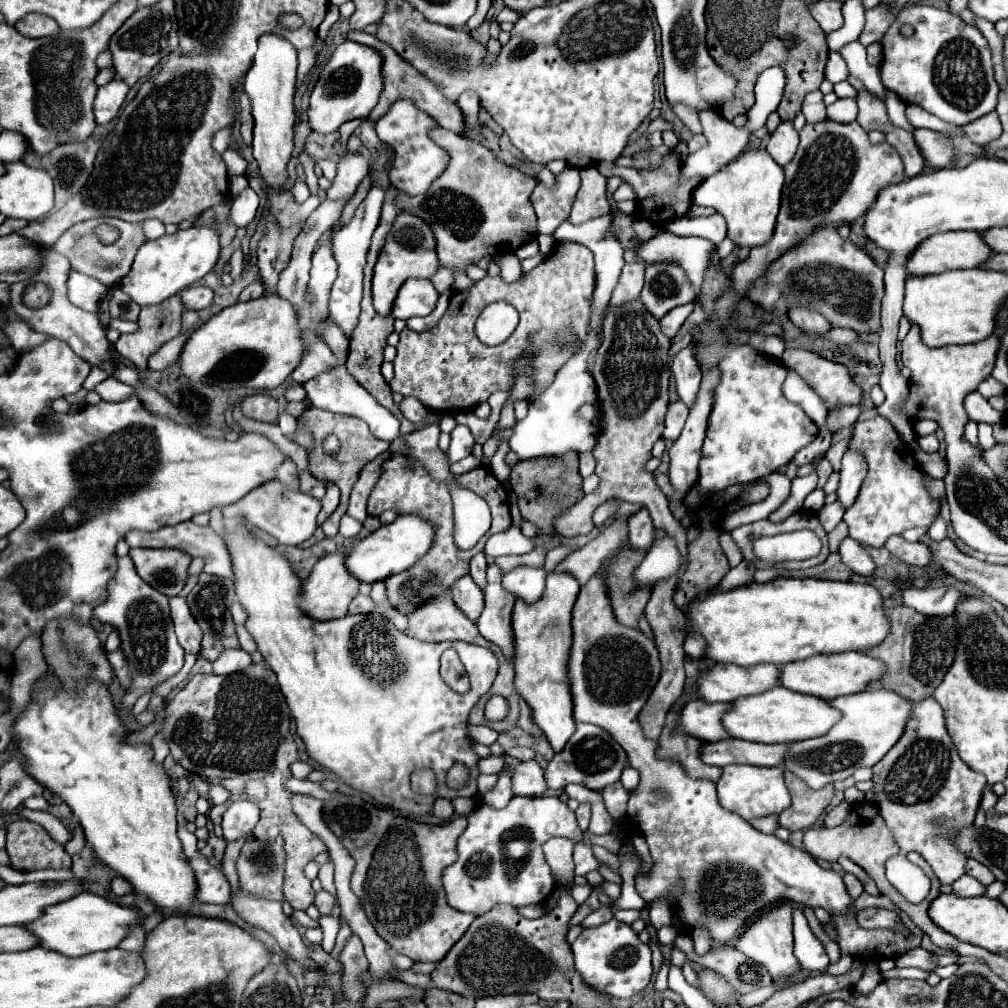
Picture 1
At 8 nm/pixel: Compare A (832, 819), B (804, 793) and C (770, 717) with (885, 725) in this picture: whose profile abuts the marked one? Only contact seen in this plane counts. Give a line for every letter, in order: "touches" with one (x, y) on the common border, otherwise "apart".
A: apart
B: touches (806, 783)
C: touches (826, 731)

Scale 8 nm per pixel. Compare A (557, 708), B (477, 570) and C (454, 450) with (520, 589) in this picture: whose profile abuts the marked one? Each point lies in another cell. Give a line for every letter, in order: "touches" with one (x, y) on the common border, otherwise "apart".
A: touches (540, 595)
B: apart
C: apart

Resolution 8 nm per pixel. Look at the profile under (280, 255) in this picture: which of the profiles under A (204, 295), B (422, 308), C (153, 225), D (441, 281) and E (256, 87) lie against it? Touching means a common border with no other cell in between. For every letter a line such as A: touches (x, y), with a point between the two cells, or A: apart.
A: apart
B: apart
C: apart
D: apart
E: touches (272, 189)

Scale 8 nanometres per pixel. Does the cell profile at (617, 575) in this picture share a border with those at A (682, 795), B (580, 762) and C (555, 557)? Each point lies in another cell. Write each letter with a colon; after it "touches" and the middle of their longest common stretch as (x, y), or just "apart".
A: touches (612, 605)
B: apart
C: apart

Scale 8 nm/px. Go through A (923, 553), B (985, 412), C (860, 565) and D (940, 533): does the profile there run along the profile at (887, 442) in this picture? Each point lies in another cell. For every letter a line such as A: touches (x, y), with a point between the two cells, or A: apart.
A: touches (890, 537)
B: apart
C: touches (858, 542)
D: touches (932, 519)

